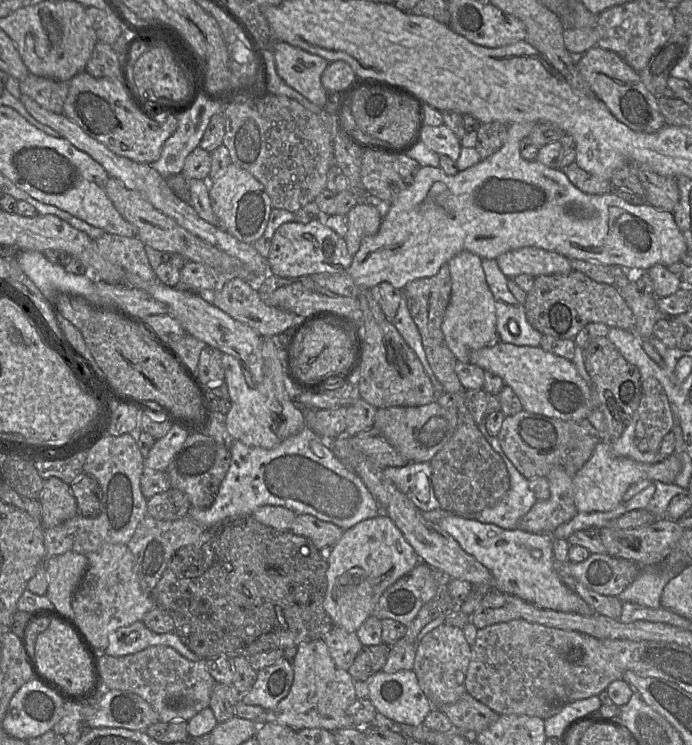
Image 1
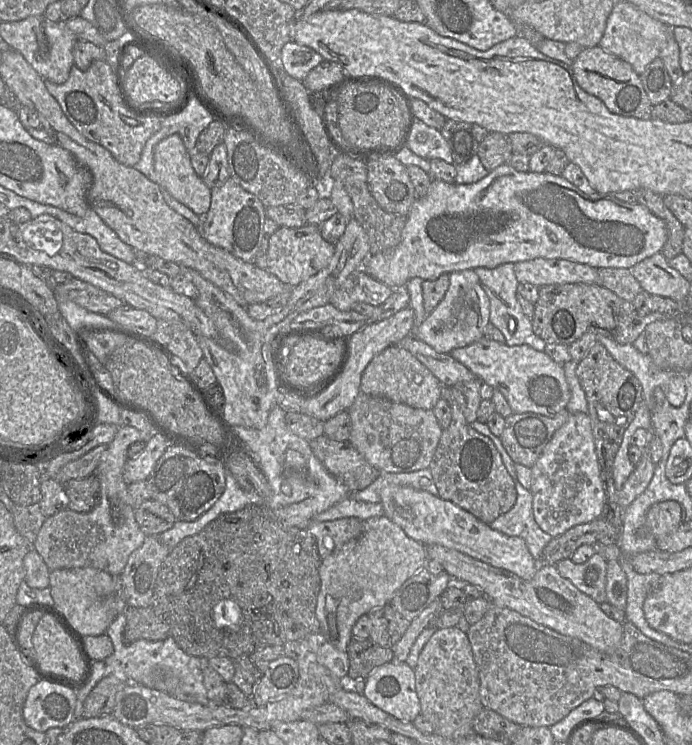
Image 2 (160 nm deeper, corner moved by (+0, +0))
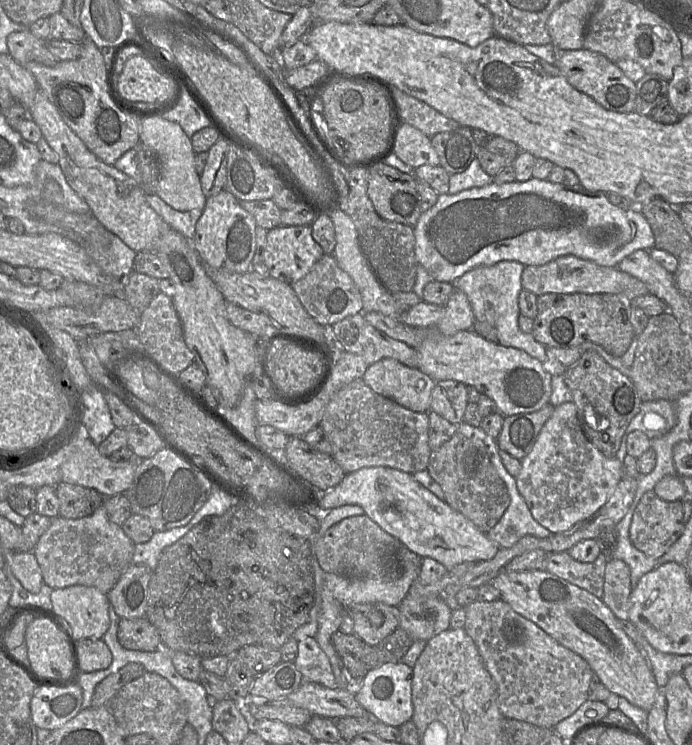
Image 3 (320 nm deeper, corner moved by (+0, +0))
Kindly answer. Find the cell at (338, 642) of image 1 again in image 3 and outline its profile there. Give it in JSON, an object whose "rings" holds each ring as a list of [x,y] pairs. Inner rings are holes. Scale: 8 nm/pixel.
{"rings":[[[315,637],[298,642],[298,656],[294,662],[303,680],[318,683],[329,689],[337,688],[329,658]]]}

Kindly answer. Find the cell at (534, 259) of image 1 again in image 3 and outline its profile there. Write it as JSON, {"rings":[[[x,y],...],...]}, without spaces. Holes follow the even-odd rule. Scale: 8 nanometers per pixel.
{"rings":[[[561,256],[542,266],[527,266],[521,276],[521,285],[536,296],[555,294],[614,294],[622,295],[632,276],[617,267],[600,266],[592,261],[576,256]]]}

